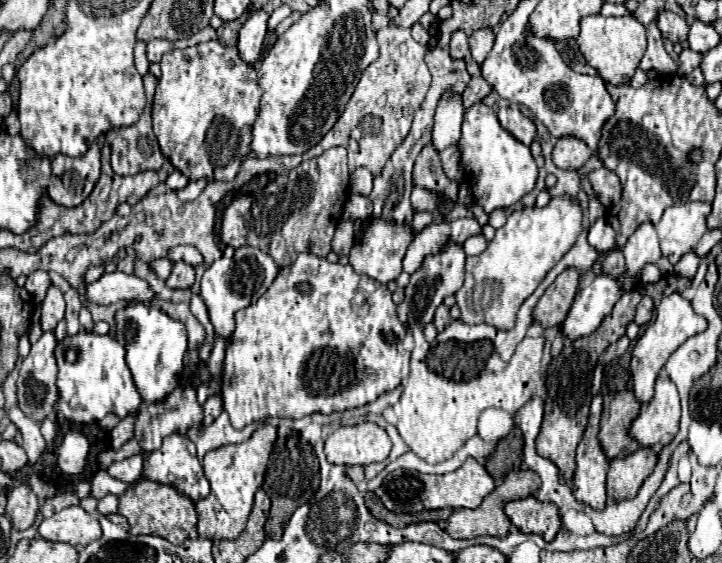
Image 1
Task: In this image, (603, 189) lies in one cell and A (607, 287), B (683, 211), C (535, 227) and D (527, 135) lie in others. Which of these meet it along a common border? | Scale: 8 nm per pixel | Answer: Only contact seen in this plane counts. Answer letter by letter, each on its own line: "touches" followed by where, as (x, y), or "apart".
A: apart
B: apart
C: apart
D: apart

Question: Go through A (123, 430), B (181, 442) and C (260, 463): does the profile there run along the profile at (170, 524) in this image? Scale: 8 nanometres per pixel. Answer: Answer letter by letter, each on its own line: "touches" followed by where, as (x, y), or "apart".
A: apart
B: touches (173, 488)
C: touches (196, 514)

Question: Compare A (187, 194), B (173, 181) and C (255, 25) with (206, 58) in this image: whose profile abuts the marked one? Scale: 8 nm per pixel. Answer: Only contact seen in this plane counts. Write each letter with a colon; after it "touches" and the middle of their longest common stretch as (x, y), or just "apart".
A: touches (199, 179)
B: touches (183, 173)
C: touches (241, 58)

